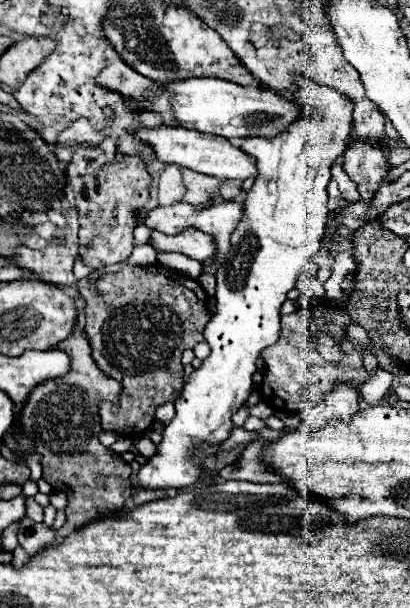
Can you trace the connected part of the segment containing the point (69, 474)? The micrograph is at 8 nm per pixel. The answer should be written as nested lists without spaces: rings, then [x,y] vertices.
[[[78,323],[74,325],[72,335],[56,347],[68,353],[70,371],[34,387],[30,399],[26,401],[26,407],[22,409],[20,427],[36,443],[34,453],[42,455],[42,477],[56,491],[64,491],[68,497],[66,523],[62,525],[62,529],[58,529],[58,537],[62,539],[94,519],[120,511],[132,497],[134,483],[130,465],[98,441],[98,401],[116,399],[116,395],[120,395],[120,383],[104,377],[98,371],[90,355],[88,337]]]

